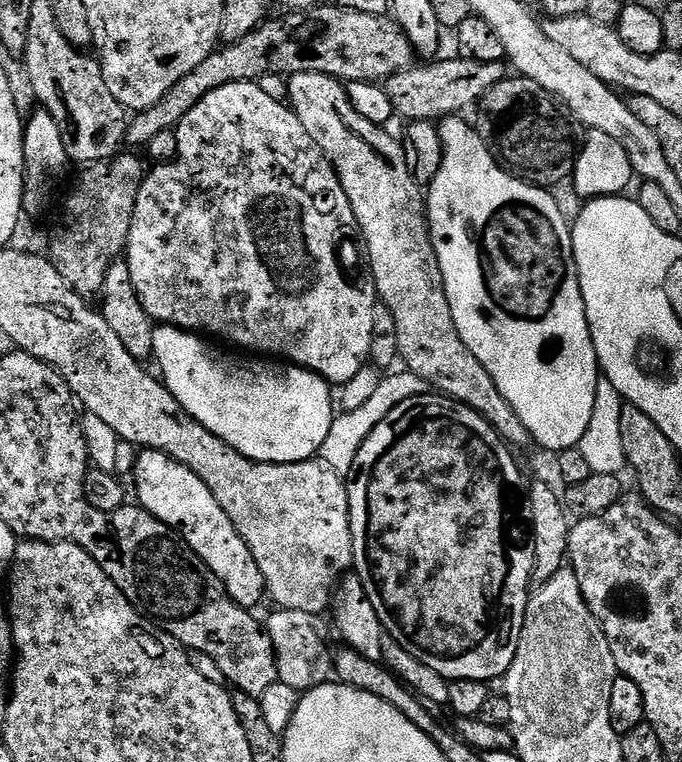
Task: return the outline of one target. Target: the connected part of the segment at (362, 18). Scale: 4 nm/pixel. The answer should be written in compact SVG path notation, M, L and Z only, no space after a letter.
M320 2L307 12L289 11L284 15L288 16L280 16L277 20L265 19L256 31L246 34L240 40L225 43L219 50L212 52L210 58L206 58L206 62L200 63L190 74L186 74L186 78L174 82L174 86L166 90L166 94L157 104L135 113L128 122L127 143L147 146L156 134L167 128L175 129L180 119L190 114L190 110L194 110L194 106L198 106L198 102L202 102L206 94L234 82L256 82L261 79L259 76L276 76L279 72L321 72L341 82L383 82L395 72L413 67L412 43L391 15L362 14L358 10L339 8L334 2Z

